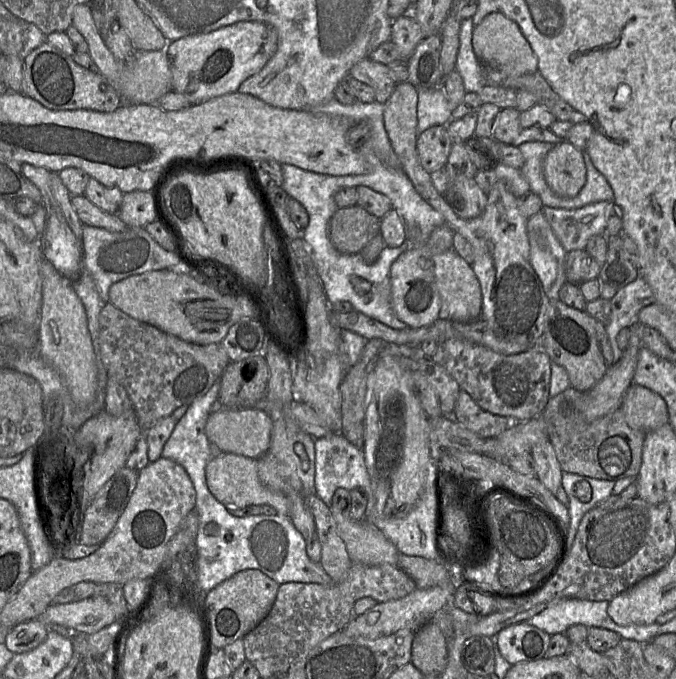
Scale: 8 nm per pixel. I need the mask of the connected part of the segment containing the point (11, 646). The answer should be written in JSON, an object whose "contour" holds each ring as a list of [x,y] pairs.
{"contour":[[[37,618],[23,621],[10,628],[4,644],[14,654],[30,651],[44,641],[47,632],[48,627]]]}

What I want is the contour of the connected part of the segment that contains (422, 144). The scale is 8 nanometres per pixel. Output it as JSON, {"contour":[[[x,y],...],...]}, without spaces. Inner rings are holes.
{"contour":[[[446,125],[431,126],[417,136],[416,151],[422,167],[428,172],[443,169],[453,144]]]}

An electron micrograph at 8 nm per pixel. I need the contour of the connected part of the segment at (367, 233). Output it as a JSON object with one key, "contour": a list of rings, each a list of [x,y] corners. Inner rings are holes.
{"contour":[[[359,205],[338,208],[329,223],[330,241],[340,253],[360,253],[380,233],[380,221]]]}

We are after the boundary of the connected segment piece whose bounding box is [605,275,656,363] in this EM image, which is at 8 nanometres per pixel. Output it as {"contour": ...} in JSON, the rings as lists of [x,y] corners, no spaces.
{"contour":[[[642,275],[634,281],[617,290],[610,300],[610,322],[605,326],[609,342],[613,351],[613,361],[618,362],[622,355],[617,344],[617,335],[621,329],[637,323],[640,310],[656,302],[654,293]]]}

